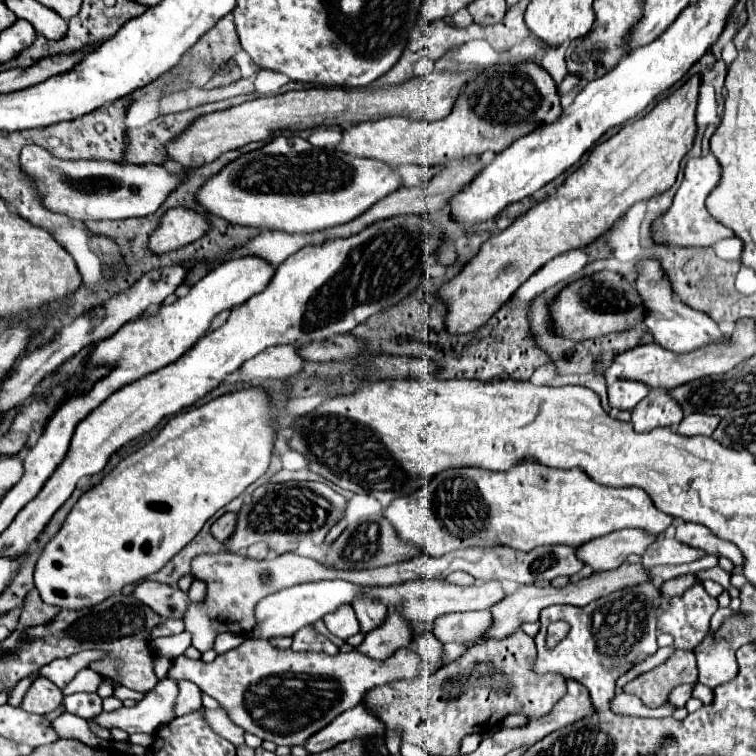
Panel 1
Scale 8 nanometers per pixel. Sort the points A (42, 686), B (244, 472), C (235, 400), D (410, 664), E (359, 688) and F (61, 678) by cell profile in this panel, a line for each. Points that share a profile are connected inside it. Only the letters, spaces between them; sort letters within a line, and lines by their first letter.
A
B C
D E
F

